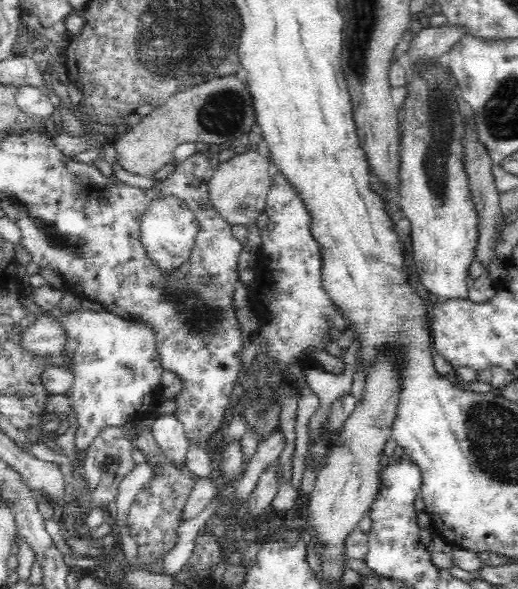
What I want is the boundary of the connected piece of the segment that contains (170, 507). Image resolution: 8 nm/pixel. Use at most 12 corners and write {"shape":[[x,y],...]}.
{"shape":[[149,431],[135,446],[162,478],[135,496],[126,524],[137,566],[153,572],[177,544],[198,478],[175,467]]}

